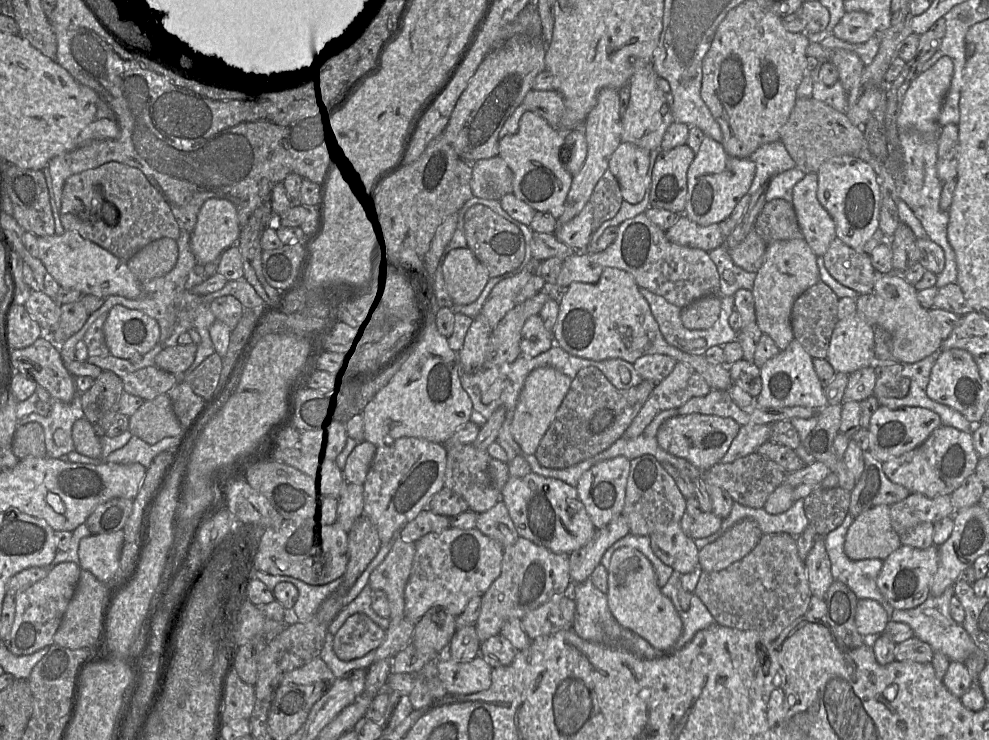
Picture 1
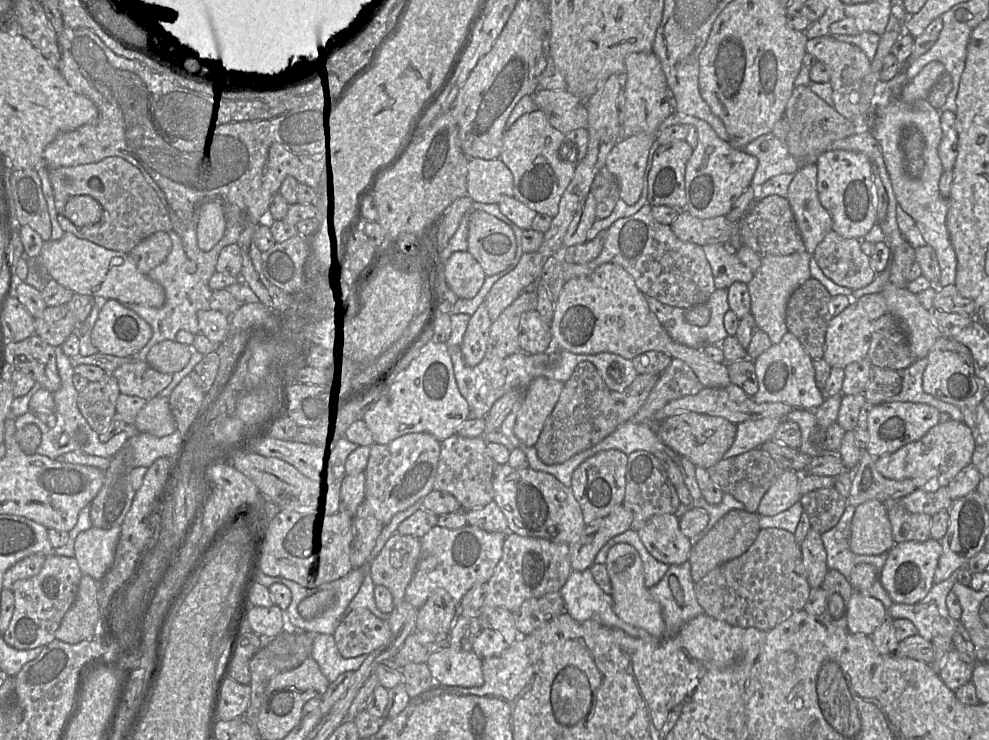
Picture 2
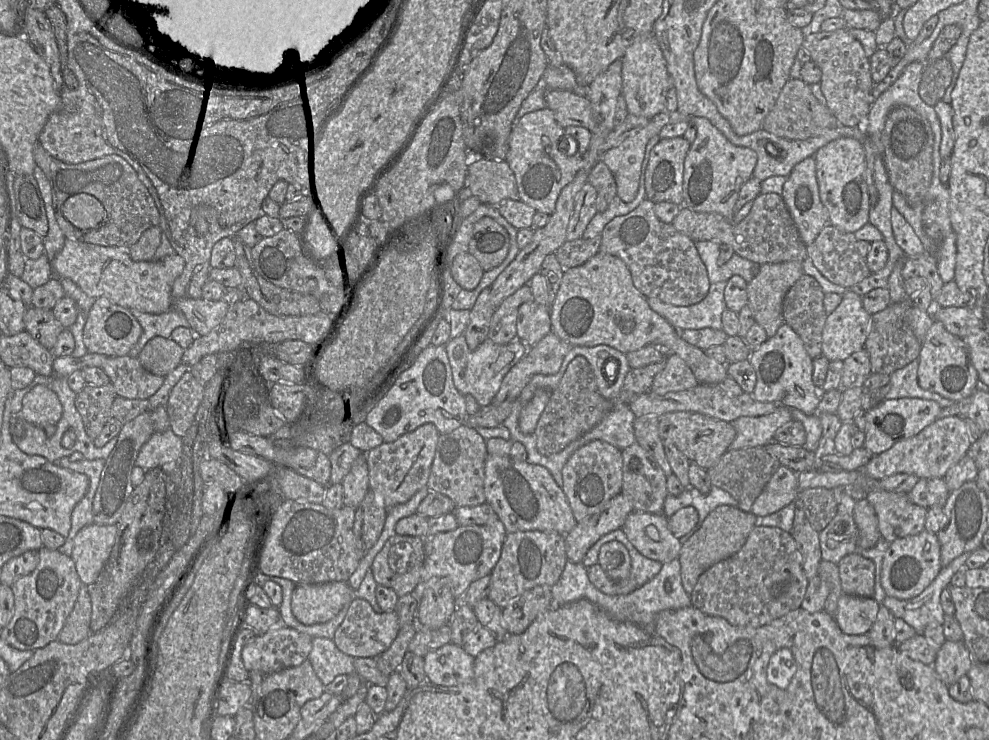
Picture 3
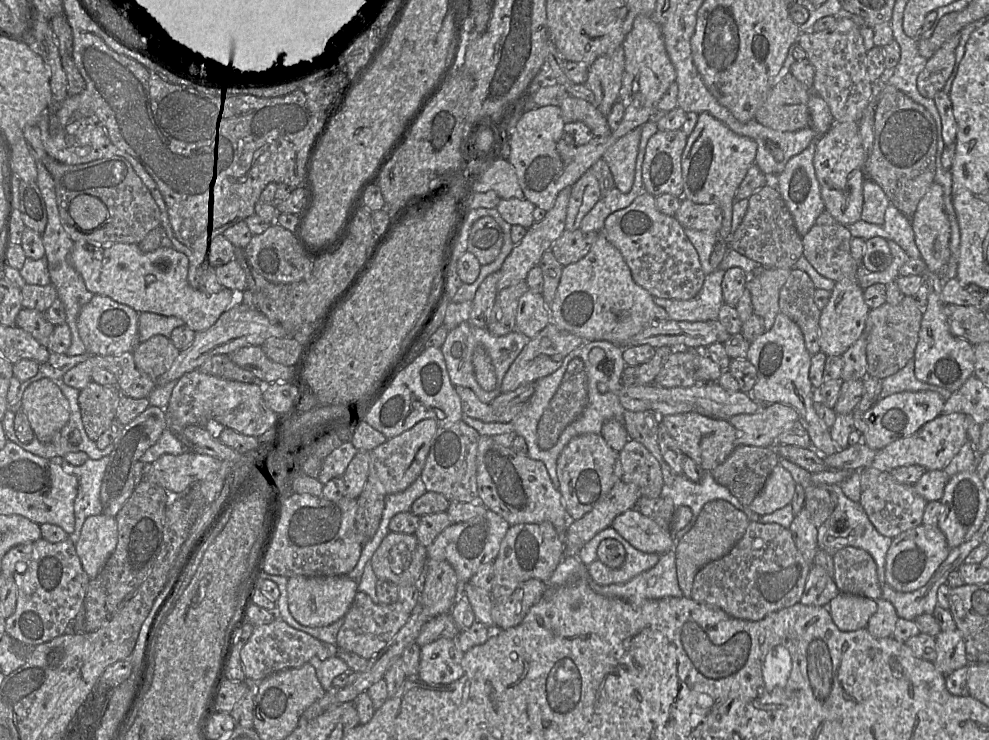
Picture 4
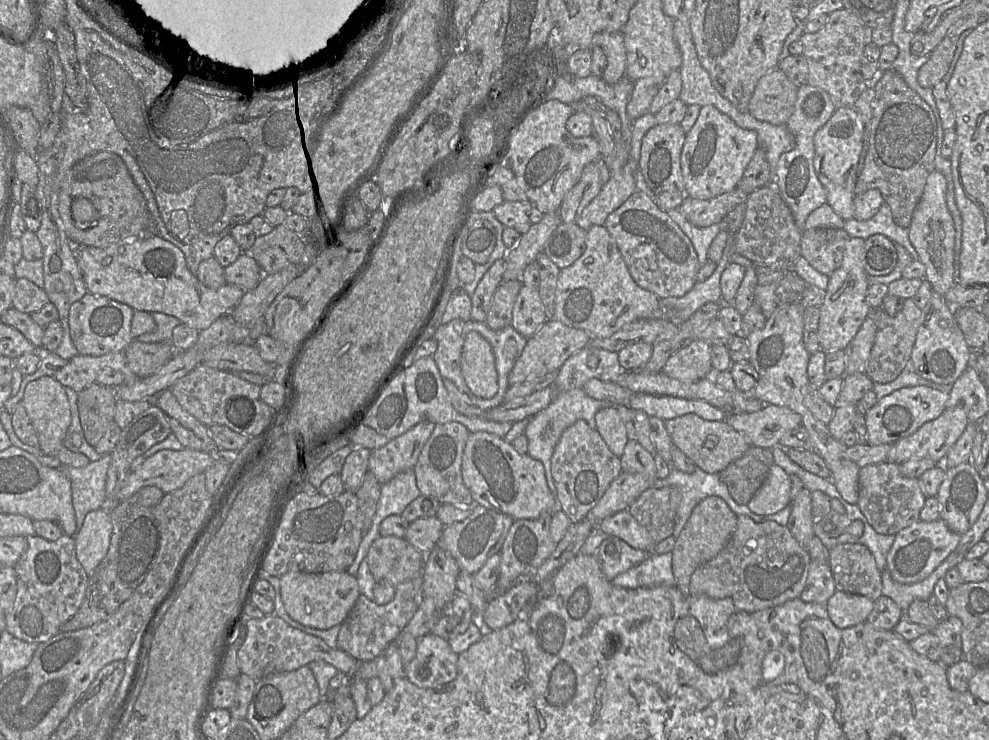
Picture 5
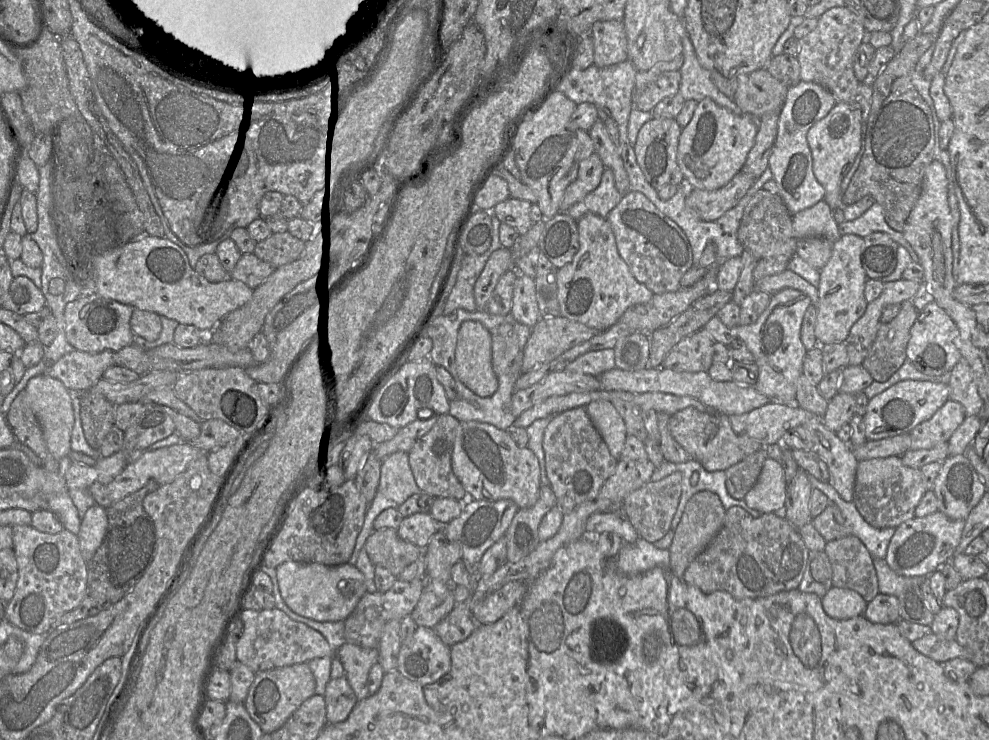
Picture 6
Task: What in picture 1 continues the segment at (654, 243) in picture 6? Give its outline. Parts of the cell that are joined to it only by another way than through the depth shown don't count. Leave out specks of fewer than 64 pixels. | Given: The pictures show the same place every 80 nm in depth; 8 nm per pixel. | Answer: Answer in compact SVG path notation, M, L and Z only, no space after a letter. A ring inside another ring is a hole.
M645 212L622 222L618 226L616 239L604 251L580 251L564 259L556 286L564 291L574 282L596 283L607 267L628 272L638 287L648 289L680 308L702 297L719 293L720 275L709 253L670 242L666 231L652 223Z

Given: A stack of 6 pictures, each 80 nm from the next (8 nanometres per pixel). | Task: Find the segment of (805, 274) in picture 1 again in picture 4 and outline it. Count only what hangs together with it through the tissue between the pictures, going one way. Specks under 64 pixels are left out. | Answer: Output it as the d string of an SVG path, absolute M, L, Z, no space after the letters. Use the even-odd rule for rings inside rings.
M766 268L761 274L753 274L747 281L753 313L760 317L765 331L769 331L780 312L779 292L790 275L791 269Z

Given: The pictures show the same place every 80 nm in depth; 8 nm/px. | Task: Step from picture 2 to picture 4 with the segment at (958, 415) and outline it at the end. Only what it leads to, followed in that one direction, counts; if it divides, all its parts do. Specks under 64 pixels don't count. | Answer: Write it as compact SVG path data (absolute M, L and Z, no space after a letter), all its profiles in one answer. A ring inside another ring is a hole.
M911 359L901 370L883 379L880 399L894 393L925 390L937 392L944 400L947 400L952 394L952 392L945 388L918 380L915 376L915 363Z

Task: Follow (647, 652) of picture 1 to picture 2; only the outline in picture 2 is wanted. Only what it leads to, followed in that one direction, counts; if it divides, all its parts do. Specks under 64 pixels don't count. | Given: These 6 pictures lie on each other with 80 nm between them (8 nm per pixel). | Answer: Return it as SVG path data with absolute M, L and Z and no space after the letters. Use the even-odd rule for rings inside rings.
M590 569L570 573L560 590L565 609L577 622L594 620L603 626L619 629L626 634L656 644L662 639L652 637L645 630L622 621L613 610L613 598L595 582Z

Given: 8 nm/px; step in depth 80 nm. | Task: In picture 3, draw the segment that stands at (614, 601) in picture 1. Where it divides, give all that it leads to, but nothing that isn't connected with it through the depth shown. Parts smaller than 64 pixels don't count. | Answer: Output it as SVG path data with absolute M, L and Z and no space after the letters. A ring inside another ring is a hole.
M610 541L600 550L599 564L610 579L624 580L630 574L631 557L623 543Z

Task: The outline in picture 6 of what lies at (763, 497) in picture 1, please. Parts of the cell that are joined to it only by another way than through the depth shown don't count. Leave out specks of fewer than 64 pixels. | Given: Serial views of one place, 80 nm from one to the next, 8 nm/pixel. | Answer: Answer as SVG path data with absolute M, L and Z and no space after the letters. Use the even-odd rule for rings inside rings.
M761 447L756 452L725 470L726 489L731 497L737 500L745 499L746 494L757 483L767 458L766 448Z

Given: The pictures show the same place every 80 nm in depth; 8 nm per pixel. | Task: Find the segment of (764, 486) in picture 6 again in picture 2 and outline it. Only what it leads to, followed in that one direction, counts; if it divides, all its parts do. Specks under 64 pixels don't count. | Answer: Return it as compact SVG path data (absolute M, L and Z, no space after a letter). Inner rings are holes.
M785 469L765 493L756 512L759 515L774 516L789 509L800 500L799 478L799 473Z

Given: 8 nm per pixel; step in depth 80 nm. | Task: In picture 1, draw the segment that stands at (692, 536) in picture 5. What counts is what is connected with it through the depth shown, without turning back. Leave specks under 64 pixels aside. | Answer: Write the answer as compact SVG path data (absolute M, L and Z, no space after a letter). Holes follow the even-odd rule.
M744 518L699 550L698 566L703 572L723 570L748 555L762 535L754 520Z

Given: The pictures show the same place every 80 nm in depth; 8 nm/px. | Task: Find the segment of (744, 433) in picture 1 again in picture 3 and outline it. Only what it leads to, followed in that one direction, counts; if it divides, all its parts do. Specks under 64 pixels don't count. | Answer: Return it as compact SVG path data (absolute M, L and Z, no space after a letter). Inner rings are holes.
M779 405L767 415L739 417L730 422L736 430L736 437L729 449L765 447L774 440L776 432L791 420L791 409L784 405Z

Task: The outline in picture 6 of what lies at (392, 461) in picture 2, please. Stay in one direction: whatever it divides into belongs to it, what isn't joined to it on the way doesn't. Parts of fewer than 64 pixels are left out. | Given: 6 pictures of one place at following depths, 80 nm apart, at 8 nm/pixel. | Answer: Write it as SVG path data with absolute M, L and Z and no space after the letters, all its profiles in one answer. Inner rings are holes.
M435 413L426 420L416 419L405 427L400 428L391 440L374 445L373 451L381 461L398 451L408 453L416 441L432 429L437 419L438 415Z

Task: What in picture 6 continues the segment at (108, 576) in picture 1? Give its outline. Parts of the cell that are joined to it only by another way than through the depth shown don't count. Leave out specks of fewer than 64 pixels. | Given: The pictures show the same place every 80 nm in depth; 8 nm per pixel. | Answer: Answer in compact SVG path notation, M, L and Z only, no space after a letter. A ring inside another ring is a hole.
M97 504L88 508L77 534L80 551L85 562L90 561L102 544L108 525L106 508Z

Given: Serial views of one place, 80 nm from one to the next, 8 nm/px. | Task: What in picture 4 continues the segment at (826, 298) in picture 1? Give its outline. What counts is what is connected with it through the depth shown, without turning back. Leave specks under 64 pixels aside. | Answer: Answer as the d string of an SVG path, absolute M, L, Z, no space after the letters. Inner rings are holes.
M793 267L779 292L780 312L799 326L804 336L806 349L811 356L820 352L821 310L814 302L815 289L810 276Z

